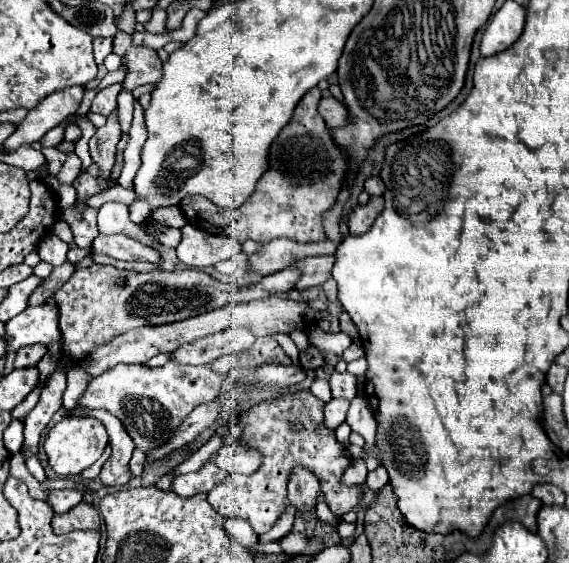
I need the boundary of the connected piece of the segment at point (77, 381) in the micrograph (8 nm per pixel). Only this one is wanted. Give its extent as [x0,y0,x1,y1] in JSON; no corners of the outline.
[62,365,88,411]

